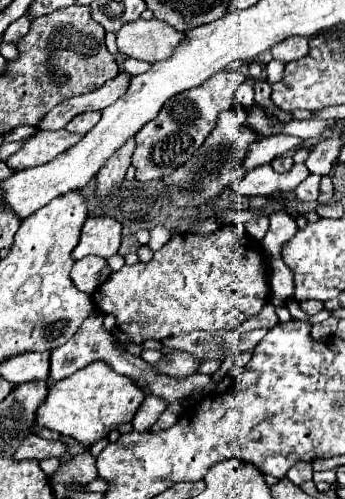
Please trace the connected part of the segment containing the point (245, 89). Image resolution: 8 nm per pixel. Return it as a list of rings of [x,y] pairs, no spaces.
[[[245,80],[237,88],[237,92],[235,92],[235,104],[241,104],[245,108],[249,108],[253,104],[253,84],[251,84],[251,80]]]

